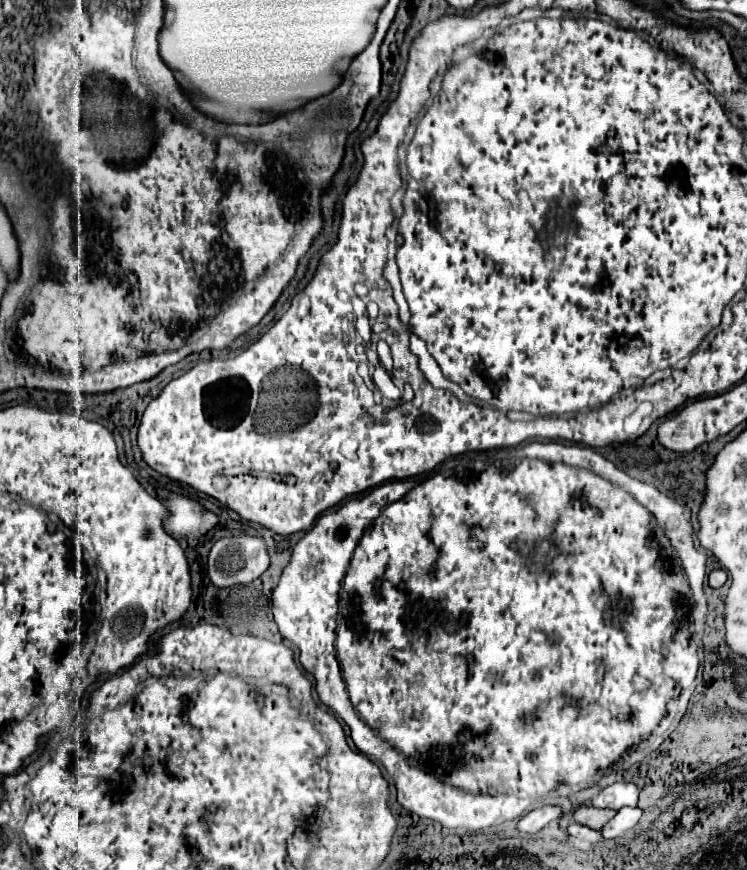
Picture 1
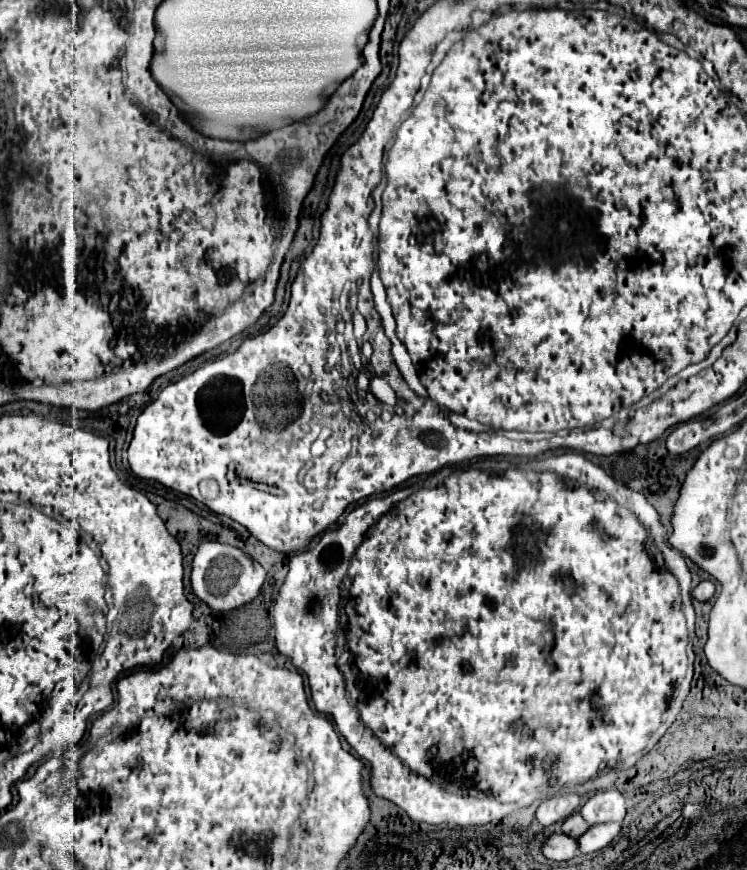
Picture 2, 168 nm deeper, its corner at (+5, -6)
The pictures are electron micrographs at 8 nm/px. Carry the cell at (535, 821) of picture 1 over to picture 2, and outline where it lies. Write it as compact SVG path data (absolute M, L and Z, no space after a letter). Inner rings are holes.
M560 794L550 800L544 800L536 810L536 820L546 828L550 824L562 822L580 806L580 796L576 794Z

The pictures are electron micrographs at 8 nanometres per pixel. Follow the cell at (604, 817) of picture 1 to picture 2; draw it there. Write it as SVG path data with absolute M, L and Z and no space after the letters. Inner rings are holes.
M576 812L576 814L568 816L560 828L562 828L562 832L566 832L566 834L570 834L570 836L580 838L580 836L590 828L590 826L588 826L588 822L584 822L582 814L580 814L580 812Z

